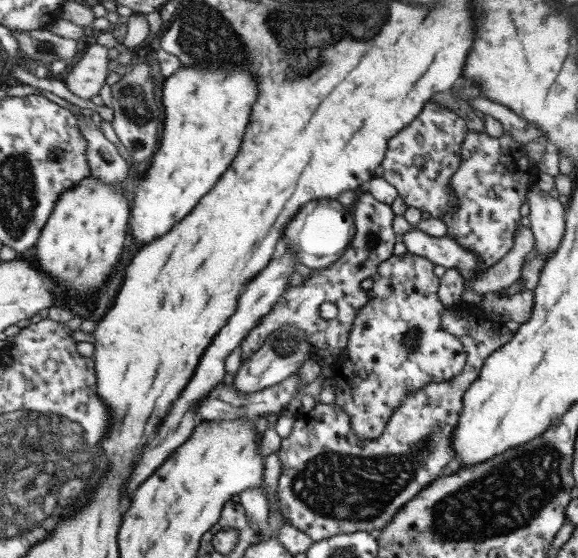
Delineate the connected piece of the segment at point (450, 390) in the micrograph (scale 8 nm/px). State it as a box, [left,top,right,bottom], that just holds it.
[277,306,513,542]

